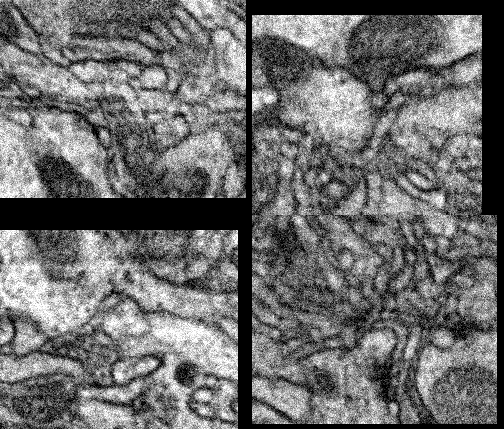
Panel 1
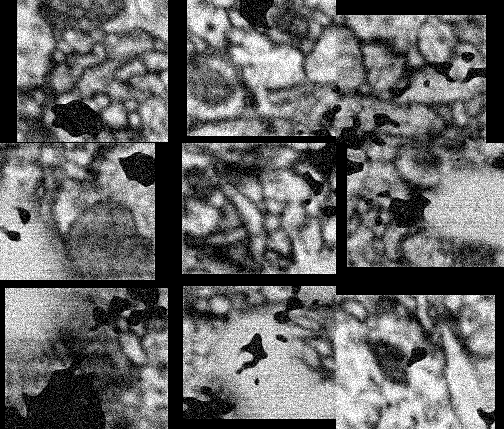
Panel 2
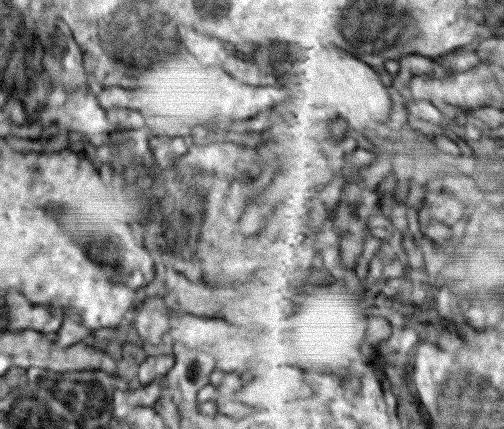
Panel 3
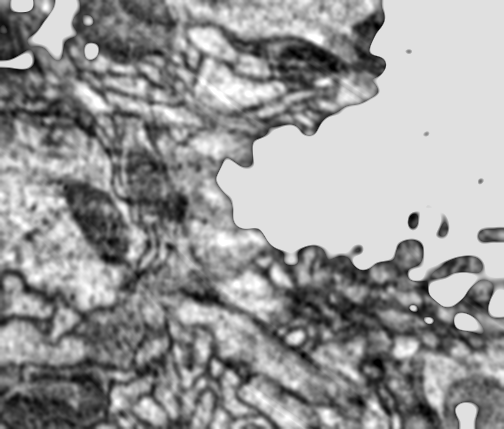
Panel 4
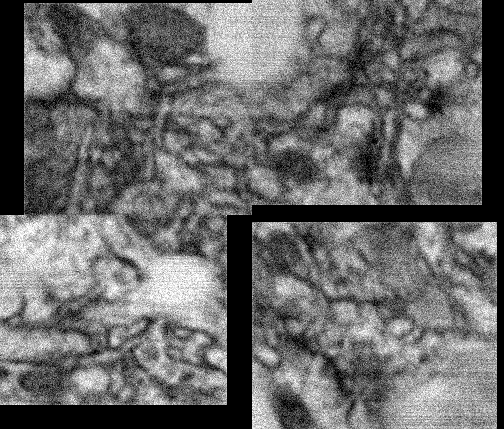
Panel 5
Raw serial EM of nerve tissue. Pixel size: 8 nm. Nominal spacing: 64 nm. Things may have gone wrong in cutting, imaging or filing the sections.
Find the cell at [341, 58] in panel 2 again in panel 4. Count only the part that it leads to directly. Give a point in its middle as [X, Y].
[13, 299]

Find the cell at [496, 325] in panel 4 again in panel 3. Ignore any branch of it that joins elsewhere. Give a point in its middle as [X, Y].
[482, 311]

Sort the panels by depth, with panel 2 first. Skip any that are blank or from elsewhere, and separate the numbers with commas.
2, 5, 1, 3, 4

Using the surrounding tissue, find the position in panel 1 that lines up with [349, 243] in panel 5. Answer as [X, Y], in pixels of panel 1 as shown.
[71, 10]

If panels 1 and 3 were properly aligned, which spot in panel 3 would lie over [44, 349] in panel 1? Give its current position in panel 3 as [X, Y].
[88, 341]

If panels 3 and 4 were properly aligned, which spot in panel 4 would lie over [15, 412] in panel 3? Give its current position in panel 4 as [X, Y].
[8, 414]

